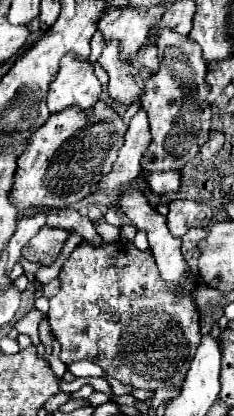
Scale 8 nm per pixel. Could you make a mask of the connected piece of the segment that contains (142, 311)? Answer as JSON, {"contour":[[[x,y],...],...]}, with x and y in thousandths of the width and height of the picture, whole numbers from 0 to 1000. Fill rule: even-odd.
{"contour":[[[496,577],[479,587],[427,591],[342,587],[274,630],[248,668],[265,678],[265,697],[214,716],[205,774],[222,808],[265,832],[256,865],[274,875],[325,865],[393,865],[504,918],[650,942],[675,933],[769,928],[786,918],[829,861],[829,841],[846,837],[863,808],[846,740],[829,736],[829,716],[778,716],[769,707],[744,707],[709,678],[692,678],[641,596],[590,601],[547,577]]]}

